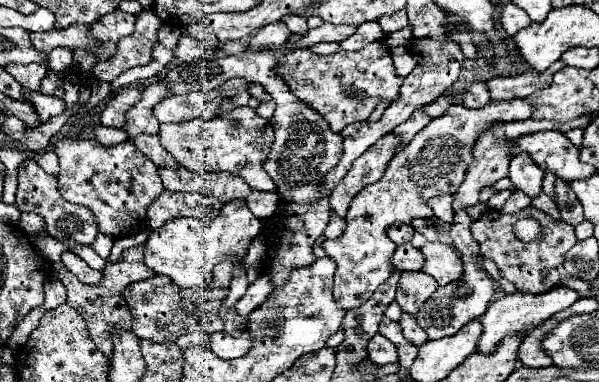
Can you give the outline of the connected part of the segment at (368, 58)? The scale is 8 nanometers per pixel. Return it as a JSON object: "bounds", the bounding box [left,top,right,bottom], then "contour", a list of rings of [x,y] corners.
{"bounds":[278,41,404,133],"contour":[[[382,41],[370,43],[360,51],[338,51],[334,55],[316,55],[308,49],[298,49],[282,59],[278,73],[296,97],[310,103],[336,133],[350,123],[366,121],[380,101],[394,103],[404,81],[396,73],[390,49]]]}

